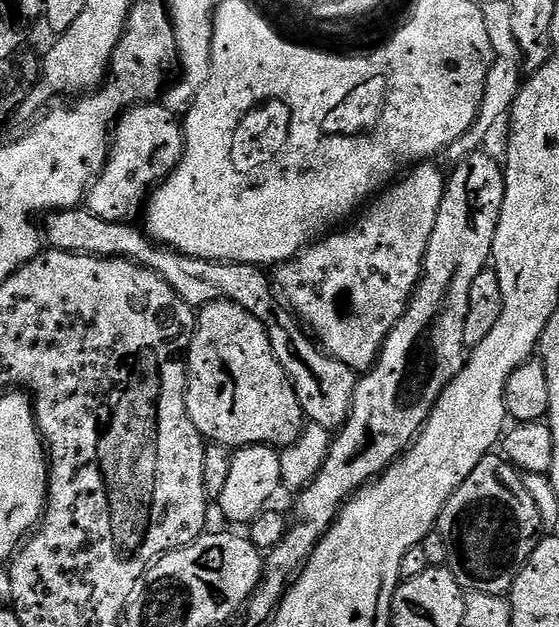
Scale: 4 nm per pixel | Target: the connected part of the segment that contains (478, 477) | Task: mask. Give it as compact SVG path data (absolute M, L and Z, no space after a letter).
M500 454L484 456L482 462L474 466L470 478L466 478L466 482L462 482L462 486L458 486L458 490L454 490L454 494L446 502L438 525L438 534L446 542L448 551L446 567L452 571L454 578L458 578L460 587L468 592L502 597L511 593L516 576L536 548L541 532L538 506L534 506L534 498L526 494L524 476Z

